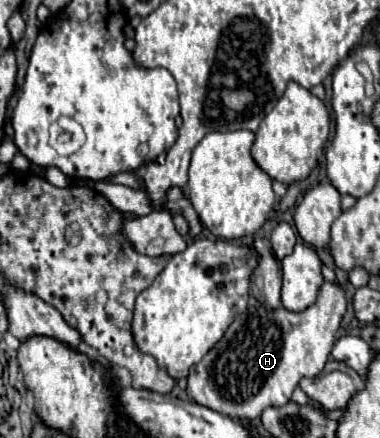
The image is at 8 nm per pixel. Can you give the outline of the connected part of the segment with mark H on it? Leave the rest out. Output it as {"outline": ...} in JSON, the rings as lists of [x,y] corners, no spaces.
{"outline":[[[325,282],[323,288],[319,290],[317,302],[305,308],[303,312],[291,312],[285,310],[283,306],[273,310],[259,306],[253,312],[237,314],[231,326],[227,328],[227,332],[223,334],[223,338],[207,352],[207,356],[201,362],[191,366],[187,376],[187,390],[185,390],[187,396],[201,406],[207,406],[211,410],[223,412],[225,416],[241,418],[241,420],[253,420],[261,416],[261,412],[269,406],[287,404],[301,378],[317,376],[323,370],[329,352],[335,344],[345,308],[347,308],[347,300],[341,286]]]}

